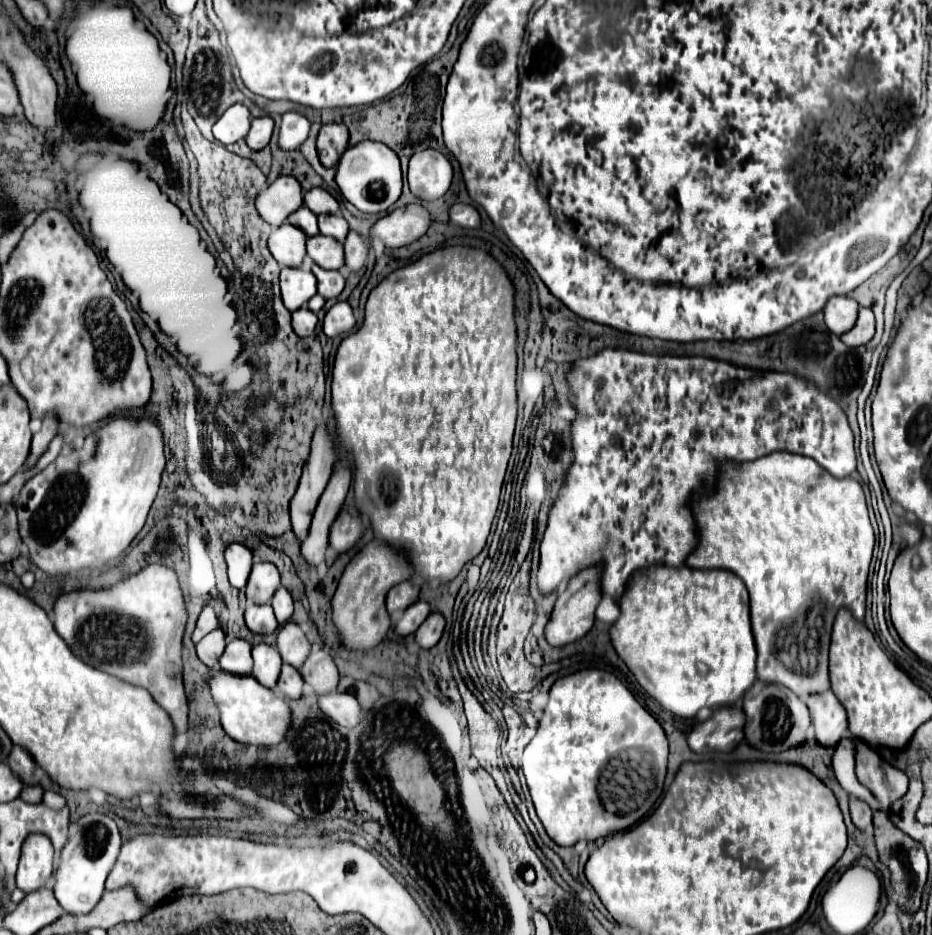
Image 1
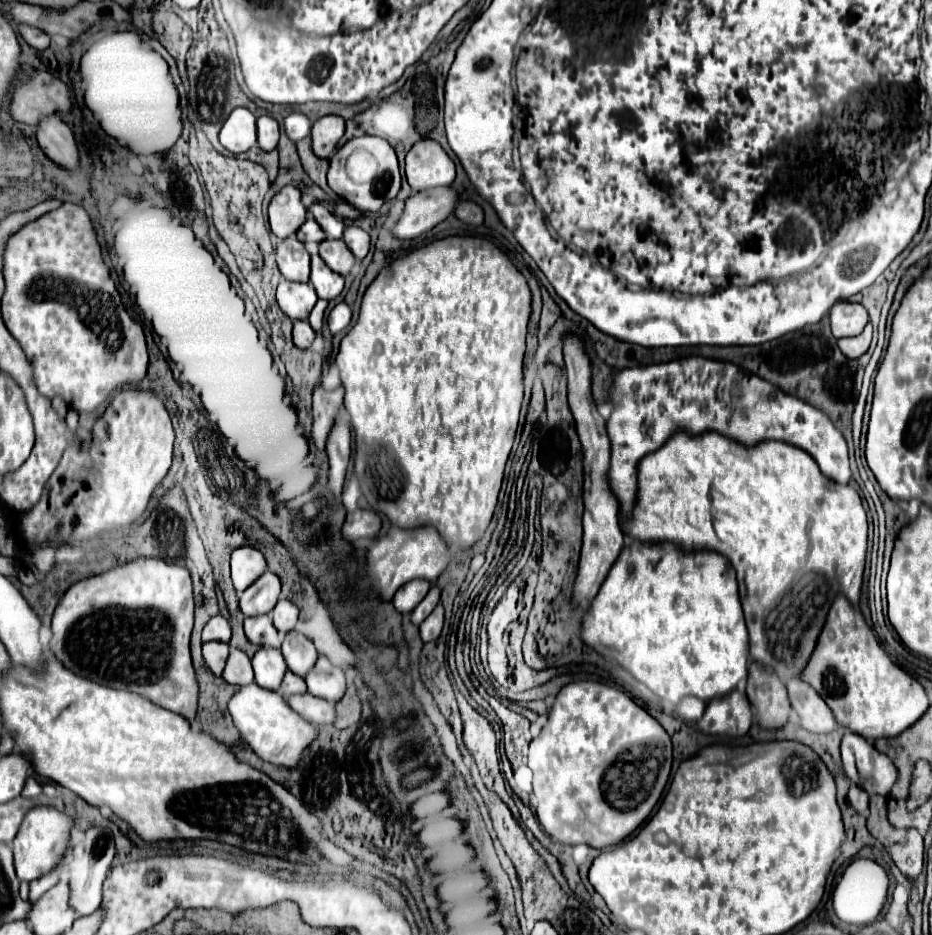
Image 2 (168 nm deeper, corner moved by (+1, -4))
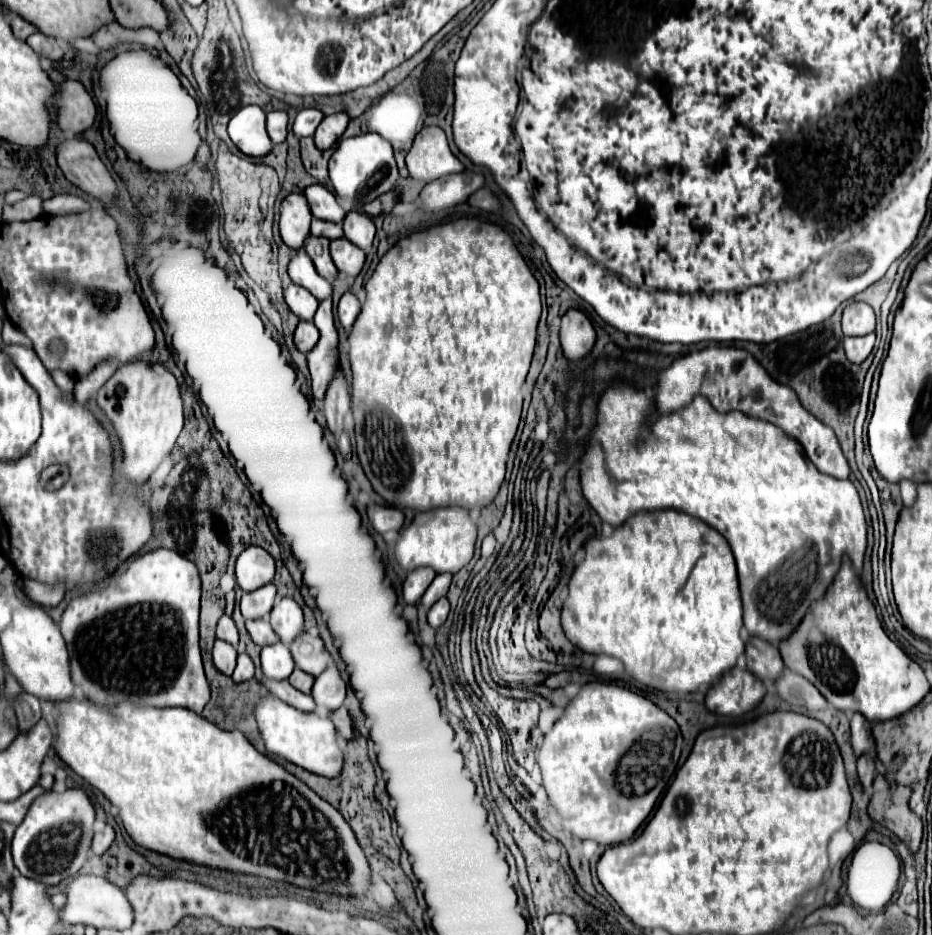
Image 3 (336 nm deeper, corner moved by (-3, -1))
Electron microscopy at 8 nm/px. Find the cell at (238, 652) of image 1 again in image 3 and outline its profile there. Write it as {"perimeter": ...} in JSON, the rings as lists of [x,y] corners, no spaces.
{"perimeter":[[[238,655],[238,665],[234,669],[232,679],[236,683],[242,683],[242,681],[248,681],[252,677],[254,677],[254,663],[252,663],[252,659],[248,655]]]}

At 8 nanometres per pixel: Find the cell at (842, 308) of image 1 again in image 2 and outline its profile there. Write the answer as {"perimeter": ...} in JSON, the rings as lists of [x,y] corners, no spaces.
{"perimeter":[[[836,302],[830,308],[830,328],[836,338],[858,336],[868,322],[868,312],[856,302]]]}

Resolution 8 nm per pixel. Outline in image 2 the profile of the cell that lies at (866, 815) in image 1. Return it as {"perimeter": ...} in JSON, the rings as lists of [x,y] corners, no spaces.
{"perimeter":[[[856,784],[850,786],[848,802],[858,814],[868,814],[868,794],[860,786],[856,786]]]}

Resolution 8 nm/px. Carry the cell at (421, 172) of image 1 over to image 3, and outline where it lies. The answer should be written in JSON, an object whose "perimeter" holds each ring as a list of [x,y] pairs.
{"perimeter":[[[424,127],[416,135],[414,145],[406,155],[406,167],[410,177],[426,183],[464,171],[464,165],[450,151],[446,133],[440,127]]]}

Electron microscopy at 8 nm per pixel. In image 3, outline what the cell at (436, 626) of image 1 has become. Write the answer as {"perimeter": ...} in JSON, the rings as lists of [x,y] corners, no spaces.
{"perimeter":[[[442,597],[440,601],[436,601],[436,603],[430,607],[430,611],[428,611],[428,623],[430,623],[430,627],[434,627],[434,629],[440,627],[440,625],[446,621],[448,611],[450,611],[450,603],[448,603],[446,597]]]}

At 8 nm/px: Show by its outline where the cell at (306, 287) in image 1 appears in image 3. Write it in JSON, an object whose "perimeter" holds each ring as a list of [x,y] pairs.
{"perimeter":[[[292,283],[284,291],[284,299],[286,299],[288,307],[292,309],[292,313],[296,313],[304,321],[312,321],[316,309],[318,309],[318,299],[308,289]]]}

